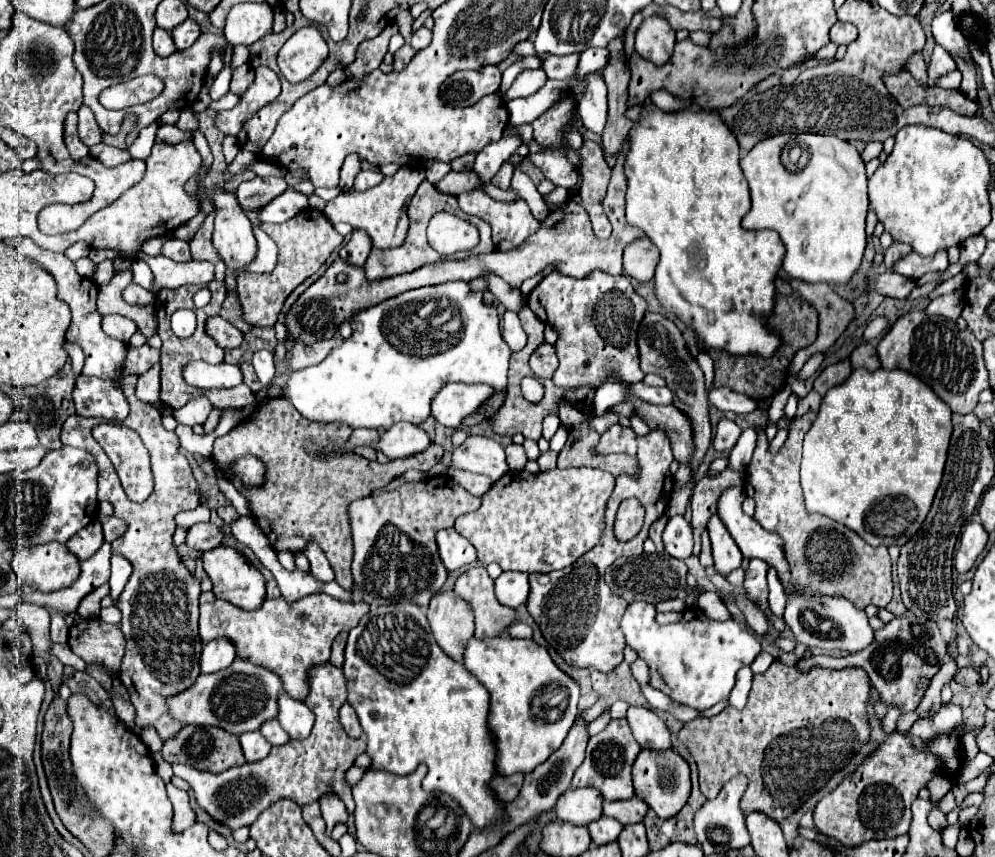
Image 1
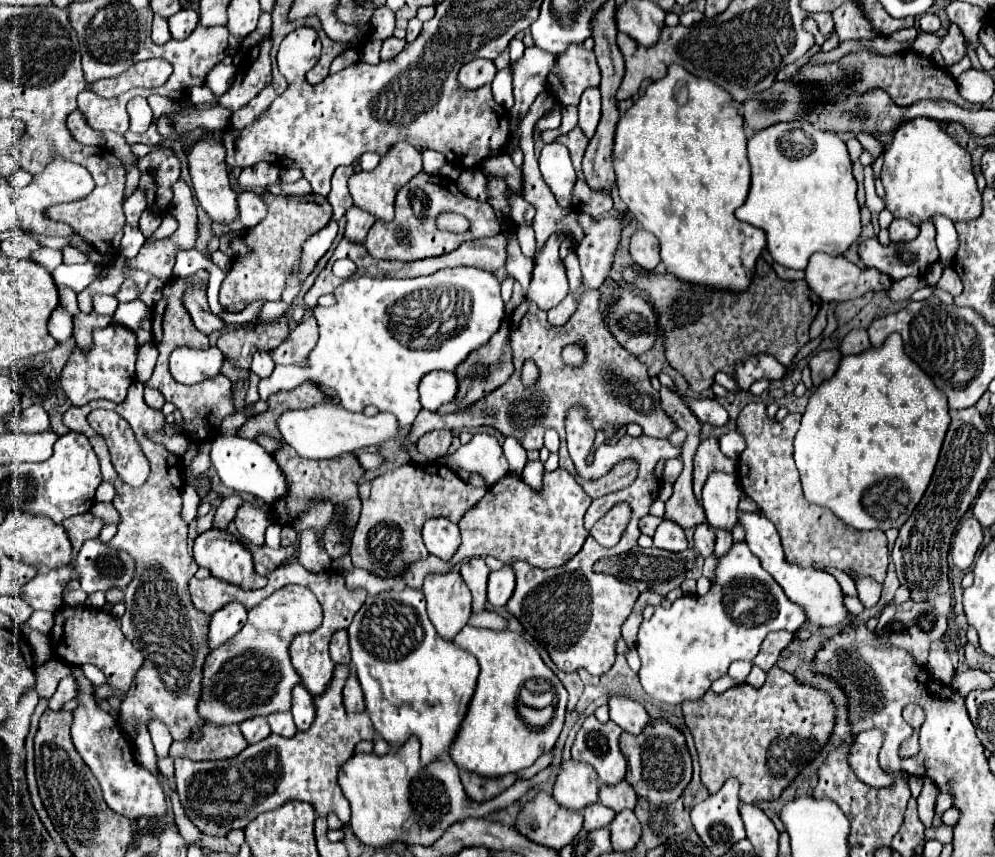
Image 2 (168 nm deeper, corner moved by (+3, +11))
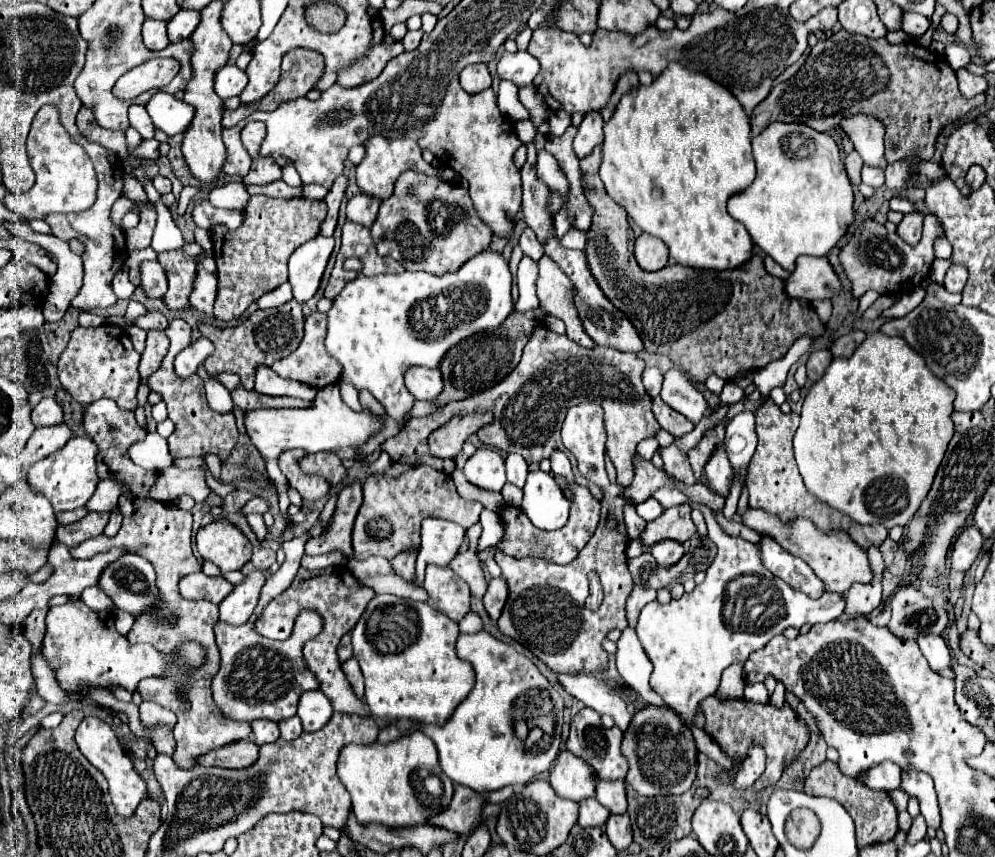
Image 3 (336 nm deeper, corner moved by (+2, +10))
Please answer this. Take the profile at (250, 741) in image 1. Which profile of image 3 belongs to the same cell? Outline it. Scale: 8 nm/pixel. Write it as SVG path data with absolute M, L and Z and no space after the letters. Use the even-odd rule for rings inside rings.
M258 719L258 721L252 721L250 723L252 727L252 735L250 739L260 747L264 743L272 743L280 737L280 731L278 731L278 725L274 721L266 721L266 719Z

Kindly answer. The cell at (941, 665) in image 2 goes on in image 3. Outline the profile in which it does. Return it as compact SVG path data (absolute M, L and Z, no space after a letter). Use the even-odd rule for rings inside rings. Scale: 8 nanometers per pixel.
M922 635L918 639L918 645L920 645L920 651L924 653L926 661L930 663L930 669L932 671L944 671L944 669L950 669L952 667L952 653L946 645L946 641L940 637L940 635Z

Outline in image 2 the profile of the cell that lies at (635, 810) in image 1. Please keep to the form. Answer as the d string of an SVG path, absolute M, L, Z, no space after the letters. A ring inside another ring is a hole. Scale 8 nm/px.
M621 780L615 786L601 786L599 788L599 802L603 806L609 806L615 812L621 812L625 808L633 810L635 802L637 802L637 794L633 792L633 788L625 780Z

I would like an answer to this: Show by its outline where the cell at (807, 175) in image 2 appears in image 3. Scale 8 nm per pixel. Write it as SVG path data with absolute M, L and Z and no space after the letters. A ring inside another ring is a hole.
M772 123L752 139L752 151L758 169L756 179L746 191L730 197L728 213L740 221L748 229L754 243L786 271L794 269L800 255L828 255L854 221L854 193L838 143L830 135L818 133L802 123Z

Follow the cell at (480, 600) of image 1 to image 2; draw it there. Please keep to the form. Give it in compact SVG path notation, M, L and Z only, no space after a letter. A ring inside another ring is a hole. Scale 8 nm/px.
M471 558L461 564L461 578L473 594L473 612L481 612L487 602L487 576L489 568L483 558Z

